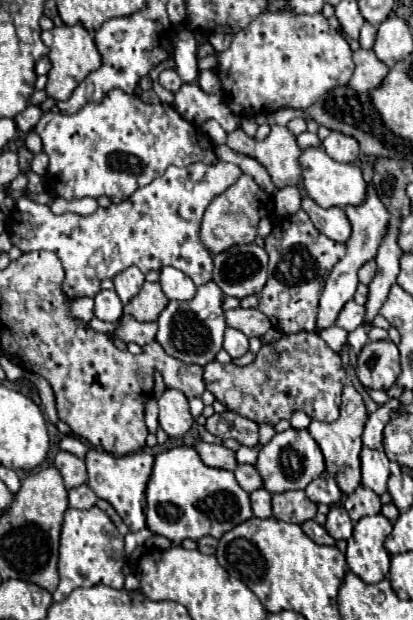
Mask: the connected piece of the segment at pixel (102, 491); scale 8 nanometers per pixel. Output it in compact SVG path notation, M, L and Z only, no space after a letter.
M90 449L86 455L86 467L88 467L88 485L92 487L92 491L108 501L118 515L122 517L122 521L130 527L130 531L138 531L142 527L146 527L146 483L150 477L154 465L154 455L148 451L138 451L132 455L124 455L124 457L114 457L106 451L96 451Z

